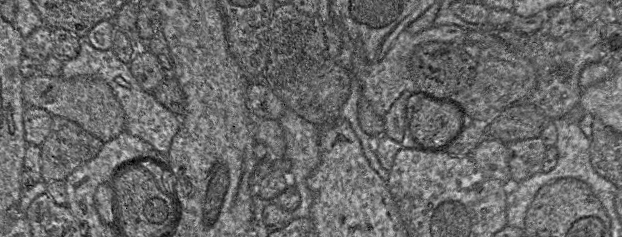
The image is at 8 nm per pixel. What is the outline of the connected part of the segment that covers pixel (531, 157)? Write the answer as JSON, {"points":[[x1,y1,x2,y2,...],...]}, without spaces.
{"points":[[540,137,516,141,508,145,509,170,512,184,518,184,537,172,545,158,547,147]]}

